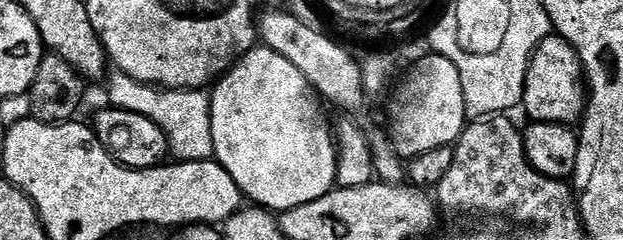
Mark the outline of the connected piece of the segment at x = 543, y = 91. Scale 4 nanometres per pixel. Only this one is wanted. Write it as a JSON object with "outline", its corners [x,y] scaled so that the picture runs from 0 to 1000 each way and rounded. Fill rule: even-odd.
{"outline":[[[884,142],[856,217],[843,313],[839,454],[856,508],[876,500],[886,517],[912,517],[931,504],[942,413],[942,354],[933,296],[933,250],[902,150]]]}

